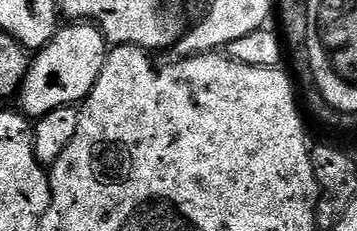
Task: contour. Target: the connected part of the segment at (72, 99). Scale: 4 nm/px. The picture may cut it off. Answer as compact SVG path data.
M72 23L67 27L61 28L53 41L31 58L28 73L24 76L24 82L20 84L18 98L20 97L21 106L19 105L19 108L29 118L41 117L63 105L79 106L92 92L94 83L98 83L98 75L110 52L108 40L104 38L102 31L91 23Z

